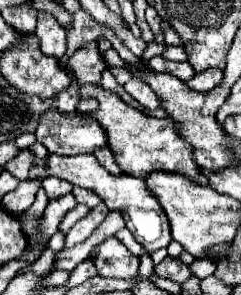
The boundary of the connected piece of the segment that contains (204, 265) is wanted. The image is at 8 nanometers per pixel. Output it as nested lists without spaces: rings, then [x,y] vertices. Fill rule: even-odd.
[[[196,258],[196,260],[190,264],[190,272],[192,272],[192,276],[196,276],[196,278],[206,278],[206,276],[214,274],[214,264],[212,264],[210,260],[206,260],[206,258]]]

